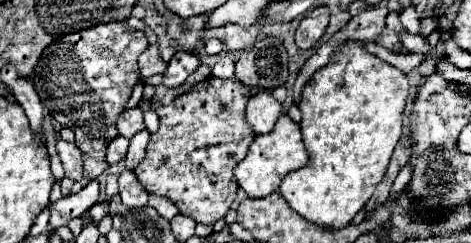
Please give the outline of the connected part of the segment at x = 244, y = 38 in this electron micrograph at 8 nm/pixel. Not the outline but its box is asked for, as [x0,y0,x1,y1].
[224,24,258,49]

